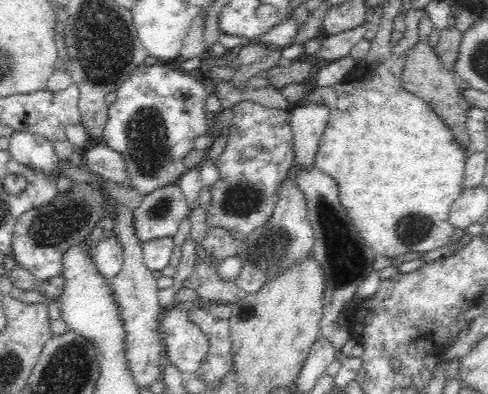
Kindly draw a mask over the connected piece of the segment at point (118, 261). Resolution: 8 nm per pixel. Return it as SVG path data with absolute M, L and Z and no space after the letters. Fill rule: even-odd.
M108 233L106 238L97 243L92 257L99 274L106 280L111 281L118 276L123 265L123 248L117 235Z

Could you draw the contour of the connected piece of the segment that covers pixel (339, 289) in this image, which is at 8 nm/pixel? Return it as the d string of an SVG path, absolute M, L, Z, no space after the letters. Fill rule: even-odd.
M295 164L291 175L296 185L304 194L307 201L308 221L314 233L314 246L311 253L322 266L326 278L326 292L324 292L324 314L320 321L319 334L330 341L334 350L340 350L352 335L348 329L338 324L344 306L355 306L354 294L363 280L374 270L372 264L376 257L372 248L359 235L356 226L352 223L347 211L340 201L340 186L334 177L312 167L298 167Z

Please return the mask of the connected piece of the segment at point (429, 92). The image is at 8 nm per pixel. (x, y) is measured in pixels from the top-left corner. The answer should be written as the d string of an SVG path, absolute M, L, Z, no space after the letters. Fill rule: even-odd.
M418 40L407 52L406 62L400 72L402 86L418 98L424 99L436 114L448 125L454 139L462 144L462 147L469 150L469 134L466 128L467 103L457 87L457 79L453 71L448 71L440 60L434 46L427 40Z

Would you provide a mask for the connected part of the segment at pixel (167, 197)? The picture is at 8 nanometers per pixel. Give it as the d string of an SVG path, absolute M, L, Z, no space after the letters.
M176 182L158 188L157 190L150 192L150 194L144 195L142 198L142 204L140 204L138 208L131 210L133 213L134 233L136 233L138 241L140 241L140 246L143 242L157 238L174 238L178 234L182 222L188 216L187 201Z

